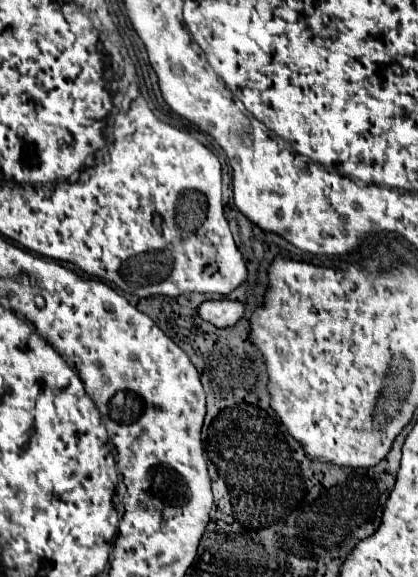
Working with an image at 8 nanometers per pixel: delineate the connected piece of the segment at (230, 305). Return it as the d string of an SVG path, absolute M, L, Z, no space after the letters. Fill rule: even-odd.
M223 298L223 300L209 300L209 302L203 302L199 306L199 314L219 326L219 328L227 328L227 326L235 326L241 318L243 318L243 302L239 300L229 300L229 298Z

